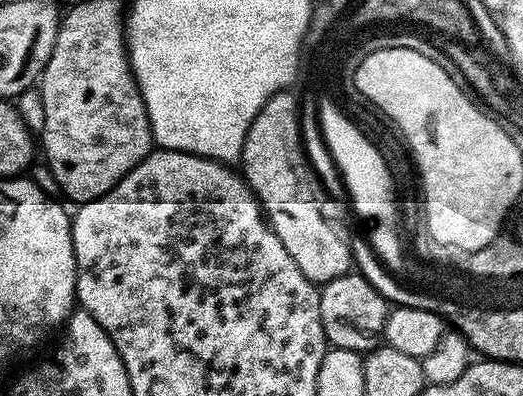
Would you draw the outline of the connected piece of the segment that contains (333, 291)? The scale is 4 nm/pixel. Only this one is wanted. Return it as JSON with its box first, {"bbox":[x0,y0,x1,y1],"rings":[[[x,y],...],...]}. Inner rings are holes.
{"bbox":[319,272,391,355],"rings":[[[350,272],[320,287],[319,316],[325,341],[338,350],[354,350],[364,355],[377,349],[382,341],[391,306],[388,301],[358,272]]]}

